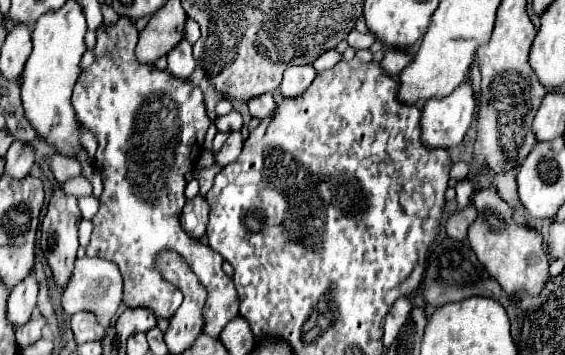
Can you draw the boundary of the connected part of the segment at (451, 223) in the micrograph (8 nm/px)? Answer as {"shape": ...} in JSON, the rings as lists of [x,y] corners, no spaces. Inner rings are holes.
{"shape":[[[472,204],[468,208],[464,208],[462,212],[454,212],[450,218],[448,218],[448,224],[446,224],[446,232],[450,238],[462,242],[466,240],[468,236],[468,226],[476,220],[478,216],[478,210],[472,208]]]}

